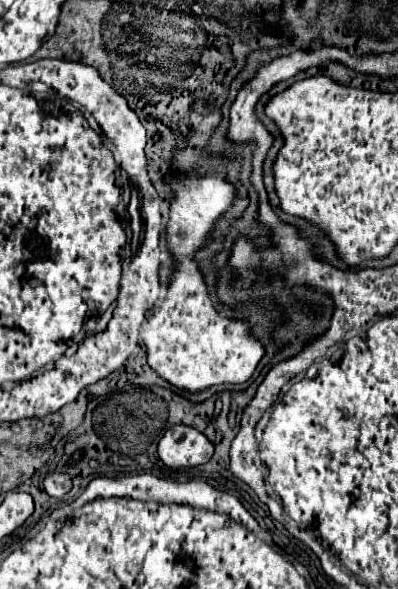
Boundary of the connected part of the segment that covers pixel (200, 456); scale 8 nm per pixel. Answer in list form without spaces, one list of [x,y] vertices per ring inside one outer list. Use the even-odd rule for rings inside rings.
[[[172,426],[158,442],[158,456],[168,468],[188,468],[204,464],[212,458],[212,442],[190,426]]]

